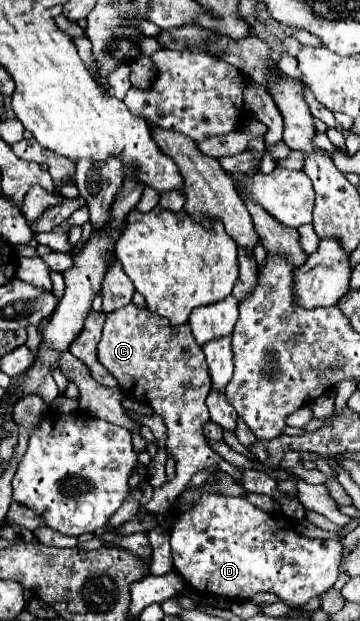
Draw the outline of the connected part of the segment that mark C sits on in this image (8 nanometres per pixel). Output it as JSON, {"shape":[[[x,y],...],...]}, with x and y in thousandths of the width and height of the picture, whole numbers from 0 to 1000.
{"shape":[[[358,490],[325,502],[297,506],[286,544],[269,557],[269,576],[325,609],[325,618],[353,641],[408,651],[425,667],[453,673],[464,686],[458,728],[481,734],[492,767],[469,779],[453,779],[431,789],[425,805],[408,812],[408,824],[464,828],[481,805],[558,757],[581,760],[586,754],[608,754],[631,760],[656,778],[664,776],[664,755],[592,728],[564,702],[564,686],[581,680],[569,641],[586,631],[586,609],[564,564],[542,554],[519,522],[475,525],[458,512]]]}

